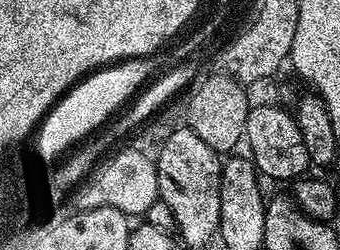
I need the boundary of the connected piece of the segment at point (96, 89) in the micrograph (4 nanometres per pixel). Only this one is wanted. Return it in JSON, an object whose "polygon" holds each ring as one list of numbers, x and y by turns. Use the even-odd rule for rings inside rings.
{"polygon":[[153,59,129,63,120,69,97,75,87,83,79,82,72,86,43,118,45,129,42,129,39,153,43,153,47,158,47,155,60,151,64,156,71,148,98,132,146,86,156,69,159,69,159,63]]}

